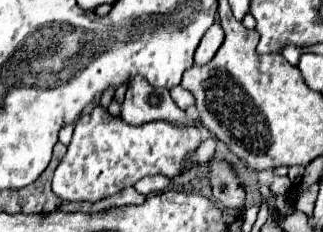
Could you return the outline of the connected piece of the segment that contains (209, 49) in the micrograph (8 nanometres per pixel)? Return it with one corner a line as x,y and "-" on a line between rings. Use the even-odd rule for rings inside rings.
216,22
216,24
210,26
210,30
208,30
208,32
204,34
204,38
200,40
200,46
198,46
198,50
196,50
194,62
196,62
198,66
208,64
208,62
214,58
214,54
218,52
218,48
222,46
222,40
224,40
224,32
222,32
220,24

